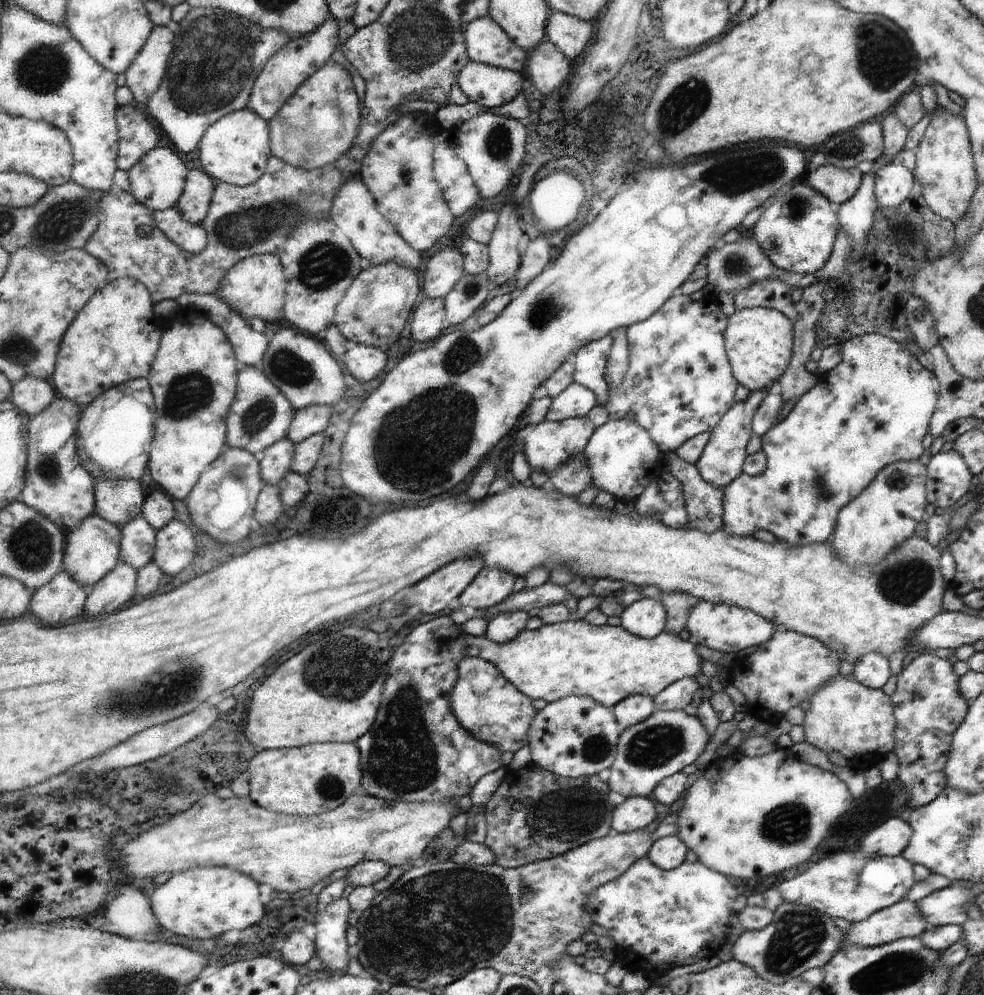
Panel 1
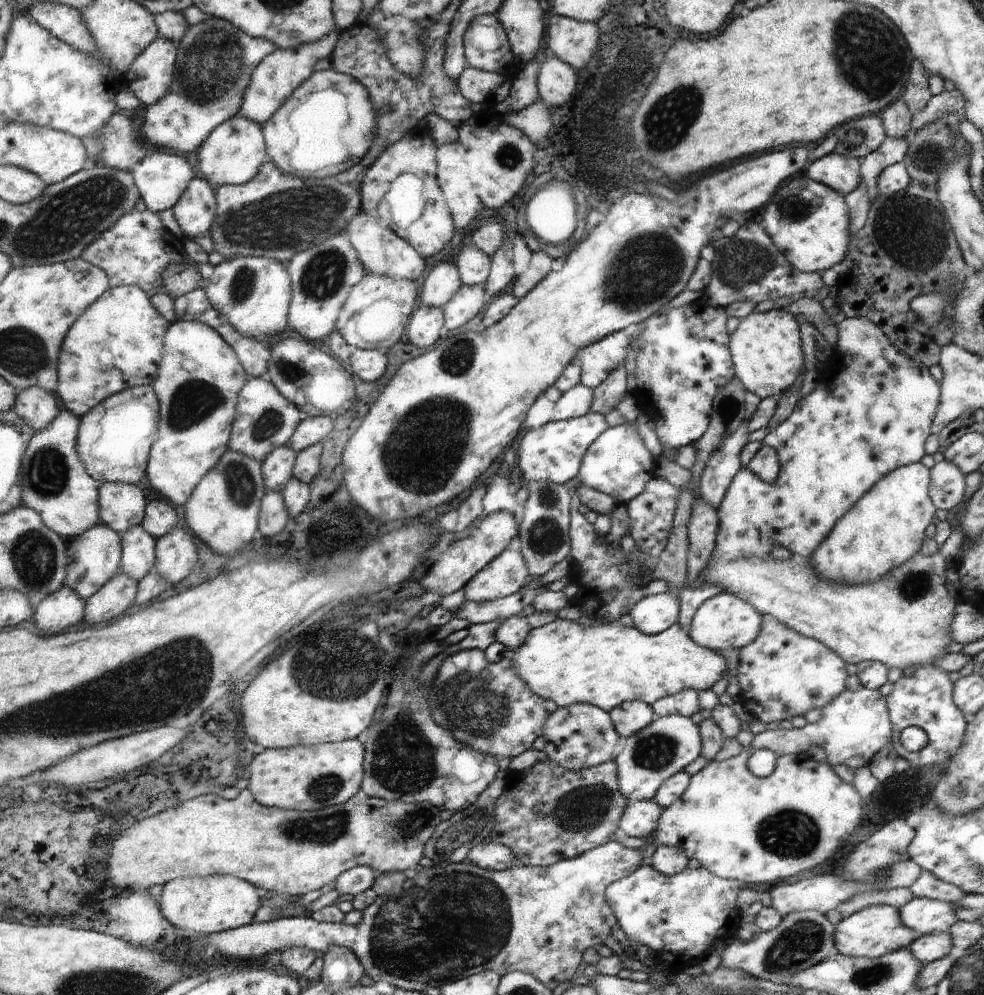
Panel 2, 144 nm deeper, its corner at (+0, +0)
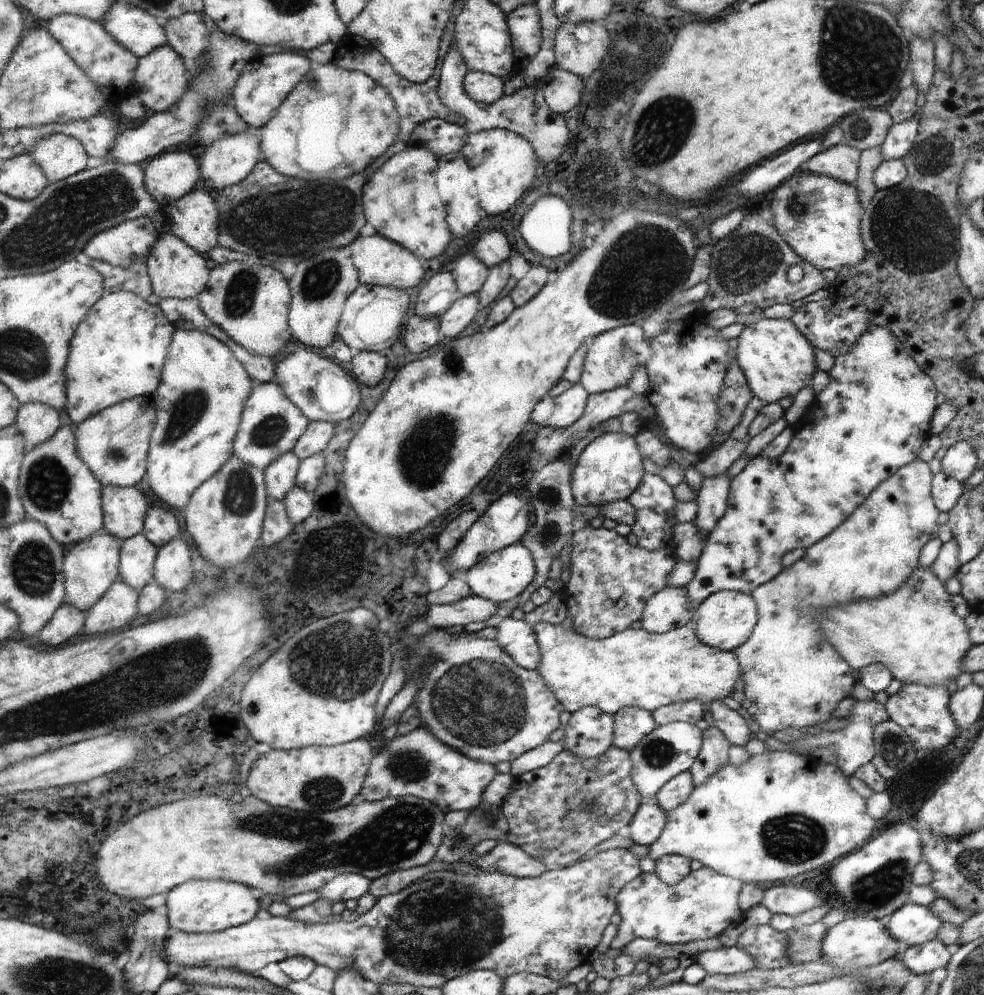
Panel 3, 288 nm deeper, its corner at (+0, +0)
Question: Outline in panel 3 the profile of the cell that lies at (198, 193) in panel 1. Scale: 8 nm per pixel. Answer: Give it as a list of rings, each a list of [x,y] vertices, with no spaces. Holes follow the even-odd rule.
[[[193,188],[193,192],[189,192],[187,196],[183,196],[183,200],[175,202],[171,208],[163,210],[167,214],[167,218],[173,222],[173,234],[177,238],[181,238],[187,246],[191,246],[197,254],[205,252],[209,254],[213,248],[219,248],[219,202],[213,200],[211,190],[209,188]]]

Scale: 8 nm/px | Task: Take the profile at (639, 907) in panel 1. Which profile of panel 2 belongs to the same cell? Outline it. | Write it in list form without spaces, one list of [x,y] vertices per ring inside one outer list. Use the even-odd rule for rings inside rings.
[[[649,864],[637,868],[631,876],[609,884],[603,892],[611,912],[615,914],[615,922],[619,930],[625,934],[625,944],[641,944],[647,946],[655,956],[655,962],[669,968],[669,974],[687,972],[687,968],[695,968],[709,954],[709,948],[723,942],[725,946],[737,938],[737,924],[741,924],[741,916],[735,910],[735,896],[739,892],[739,884],[735,880],[723,880],[709,872],[707,868],[685,868],[675,876],[663,876]]]

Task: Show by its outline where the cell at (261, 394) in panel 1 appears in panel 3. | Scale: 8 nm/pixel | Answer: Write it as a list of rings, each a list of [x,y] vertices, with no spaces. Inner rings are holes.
[[[255,382],[251,396],[247,398],[243,410],[243,422],[239,424],[239,436],[235,436],[235,456],[247,460],[261,468],[263,472],[287,452],[293,452],[303,434],[307,432],[311,420],[305,412],[287,396],[283,386],[271,382]]]

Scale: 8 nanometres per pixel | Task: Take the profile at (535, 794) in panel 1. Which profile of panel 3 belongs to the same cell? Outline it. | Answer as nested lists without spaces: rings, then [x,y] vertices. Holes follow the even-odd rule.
[[[611,746],[605,754],[593,760],[581,760],[569,752],[561,752],[549,766],[529,772],[527,776],[515,778],[515,786],[511,788],[511,794],[501,806],[509,820],[509,836],[505,838],[505,842],[523,848],[533,858],[539,858],[549,872],[573,866],[595,844],[613,836],[619,828],[629,826],[629,822],[633,820],[641,798],[631,782],[631,768],[633,762],[629,754]]]

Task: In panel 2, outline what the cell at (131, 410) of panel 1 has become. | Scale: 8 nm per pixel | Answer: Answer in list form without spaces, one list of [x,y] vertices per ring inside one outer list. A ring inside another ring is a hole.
[[[135,386],[127,388],[111,396],[109,400],[99,402],[87,416],[83,416],[83,426],[79,430],[79,454],[93,478],[99,482],[117,482],[117,484],[141,484],[141,480],[149,480],[149,464],[151,452],[155,444],[159,444],[159,420],[161,420],[161,404],[155,392],[155,386]]]

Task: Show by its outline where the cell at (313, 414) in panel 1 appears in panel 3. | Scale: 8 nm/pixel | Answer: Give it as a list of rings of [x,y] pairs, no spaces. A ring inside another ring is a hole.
[[[311,422],[307,432],[303,434],[303,438],[299,440],[299,444],[295,446],[295,454],[301,460],[307,460],[311,456],[317,456],[321,452],[327,450],[327,446],[331,444],[331,440],[335,438],[335,428],[337,424],[333,422]]]

